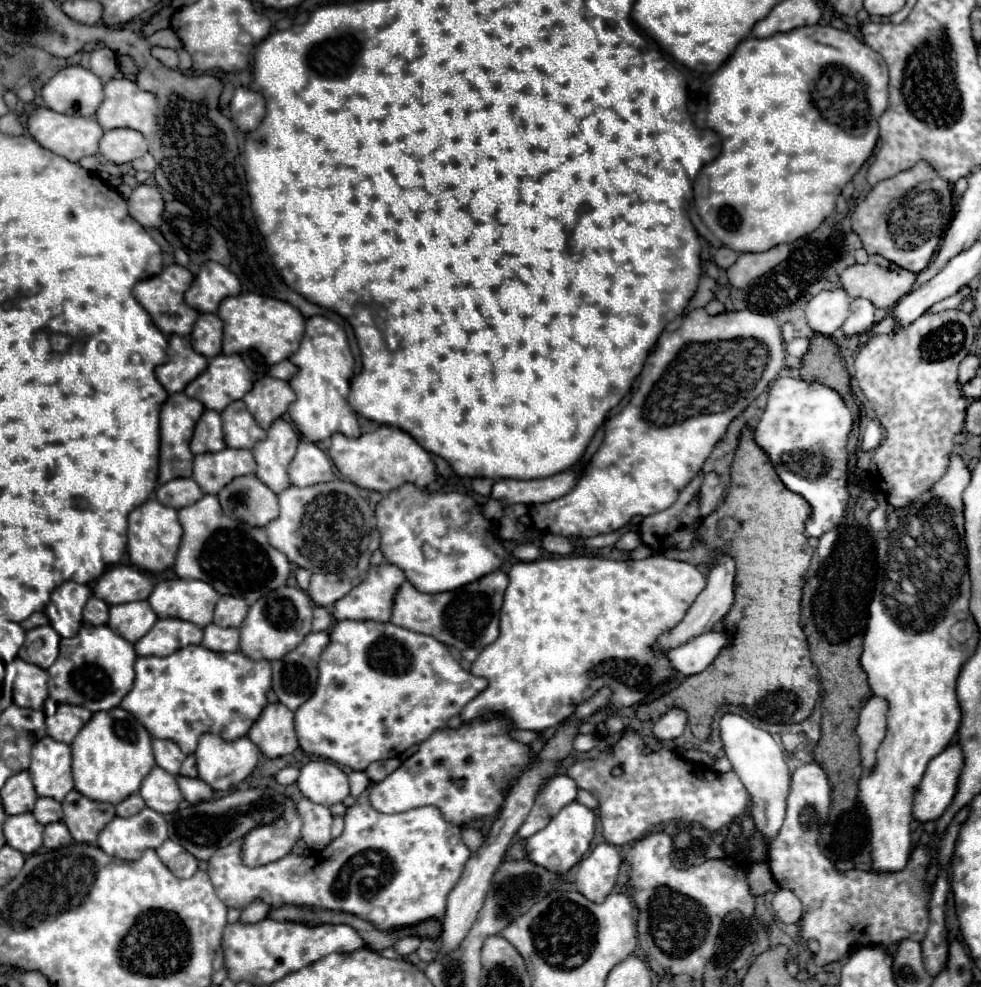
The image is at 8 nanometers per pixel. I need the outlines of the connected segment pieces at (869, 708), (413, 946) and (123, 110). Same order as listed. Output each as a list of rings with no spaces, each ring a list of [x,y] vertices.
[[[870,697],[860,711],[856,733],[860,737],[862,767],[868,773],[876,767],[876,751],[886,735],[886,711],[888,703],[880,697]]]
[[[404,937],[404,939],[400,939],[400,943],[396,943],[394,949],[396,949],[400,955],[408,957],[410,953],[414,953],[414,951],[418,949],[418,945],[420,945],[420,939],[418,939],[418,937]]]
[[[126,77],[110,79],[104,83],[104,101],[96,119],[104,129],[130,127],[152,137],[156,131],[156,97]]]

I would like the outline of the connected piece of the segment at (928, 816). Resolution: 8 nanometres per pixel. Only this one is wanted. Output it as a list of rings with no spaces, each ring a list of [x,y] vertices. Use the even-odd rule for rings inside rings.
[[[958,745],[946,747],[928,763],[928,769],[914,795],[912,815],[916,821],[936,821],[946,811],[956,793],[962,765],[964,761]]]

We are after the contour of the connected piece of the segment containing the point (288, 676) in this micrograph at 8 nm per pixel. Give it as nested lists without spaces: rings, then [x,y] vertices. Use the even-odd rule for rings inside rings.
[[[310,633],[284,659],[272,661],[272,689],[280,703],[296,711],[314,691],[318,659],[328,645],[328,633]]]

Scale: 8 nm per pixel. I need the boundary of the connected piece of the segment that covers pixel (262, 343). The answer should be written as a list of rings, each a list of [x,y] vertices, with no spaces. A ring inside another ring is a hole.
[[[242,293],[232,299],[224,299],[218,311],[224,323],[224,355],[240,355],[246,367],[254,377],[264,377],[274,365],[294,355],[300,347],[300,339],[304,337],[306,319],[302,313],[290,303],[256,295]]]

